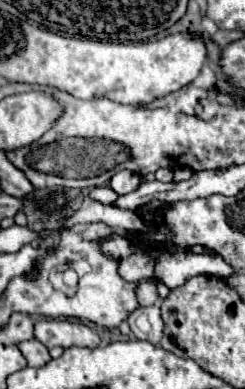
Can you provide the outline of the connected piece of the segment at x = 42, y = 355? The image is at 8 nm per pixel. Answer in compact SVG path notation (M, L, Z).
M34 338L26 340L26 342L20 342L18 350L24 354L28 366L32 366L32 368L40 368L40 366L46 366L50 362L48 348L42 342L34 340Z

